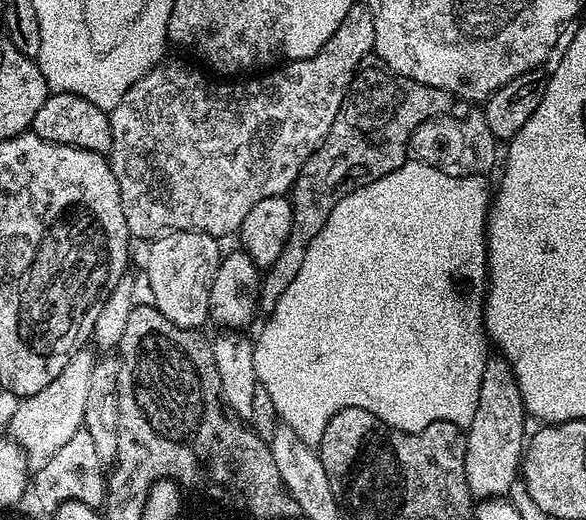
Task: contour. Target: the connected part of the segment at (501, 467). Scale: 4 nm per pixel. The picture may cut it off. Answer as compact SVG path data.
M503 356L490 357L483 368L481 387L479 388L479 400L475 408L475 416L467 427L465 435L465 471L467 472L467 484L474 499L505 498L508 490L512 488L513 481L518 481L523 451L527 445L527 430L525 434L525 418L527 411L525 402L521 399L521 393L517 387L517 377L509 362Z

